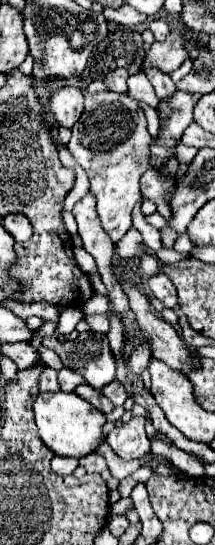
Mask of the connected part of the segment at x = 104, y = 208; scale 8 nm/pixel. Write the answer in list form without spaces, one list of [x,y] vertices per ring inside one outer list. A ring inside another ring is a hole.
[[[120,92],[86,94],[84,112],[72,126],[68,148],[90,180],[90,194],[96,198],[96,212],[106,234],[118,242],[132,226],[132,208],[140,198],[140,178],[150,168],[148,122],[138,100]]]

